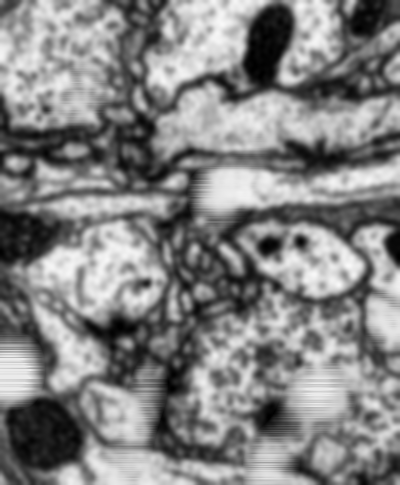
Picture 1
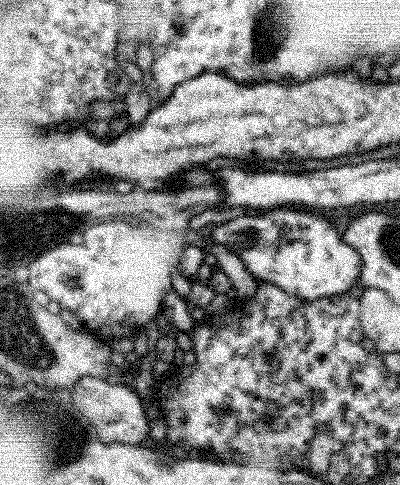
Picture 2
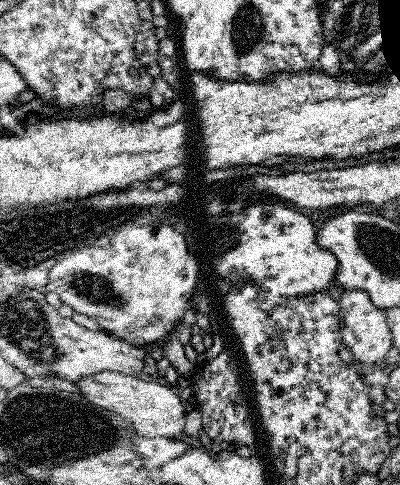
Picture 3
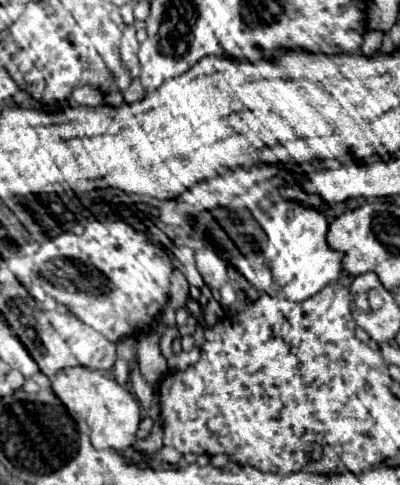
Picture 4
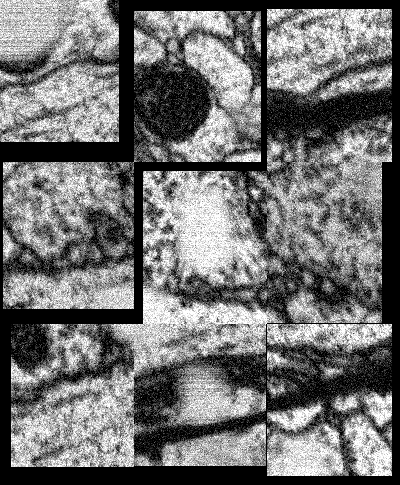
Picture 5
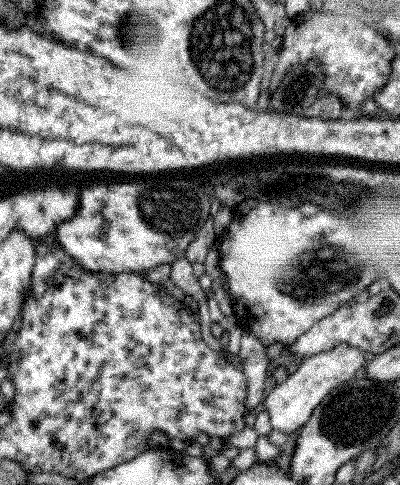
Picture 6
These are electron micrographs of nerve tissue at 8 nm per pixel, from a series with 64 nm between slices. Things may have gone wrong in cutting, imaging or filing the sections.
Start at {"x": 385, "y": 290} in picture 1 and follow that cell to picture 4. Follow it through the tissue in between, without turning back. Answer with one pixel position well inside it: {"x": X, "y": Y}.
{"x": 380, "y": 238}

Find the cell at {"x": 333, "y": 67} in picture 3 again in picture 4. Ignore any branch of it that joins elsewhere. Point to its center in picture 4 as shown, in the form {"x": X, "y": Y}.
{"x": 373, "y": 39}

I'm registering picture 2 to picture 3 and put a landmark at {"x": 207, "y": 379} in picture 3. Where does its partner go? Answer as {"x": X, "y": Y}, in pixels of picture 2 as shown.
{"x": 175, "y": 388}

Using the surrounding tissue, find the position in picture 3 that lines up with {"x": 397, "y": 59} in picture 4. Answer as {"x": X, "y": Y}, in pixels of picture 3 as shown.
{"x": 359, "y": 70}

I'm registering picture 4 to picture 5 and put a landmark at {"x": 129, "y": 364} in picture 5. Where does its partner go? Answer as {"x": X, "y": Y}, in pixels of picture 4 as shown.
{"x": 391, "y": 44}

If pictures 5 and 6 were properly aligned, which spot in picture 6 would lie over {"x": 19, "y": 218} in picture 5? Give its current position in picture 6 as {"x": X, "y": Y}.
{"x": 377, "y": 75}

